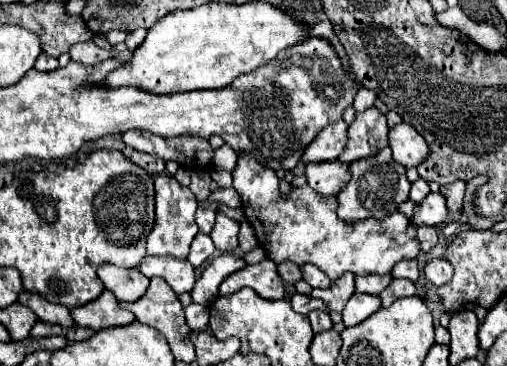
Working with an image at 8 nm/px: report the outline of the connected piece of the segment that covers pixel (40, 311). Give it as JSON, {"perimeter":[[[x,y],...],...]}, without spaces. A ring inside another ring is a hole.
{"perimeter":[[[22,291],[18,297],[18,303],[24,303],[26,307],[30,307],[40,321],[46,323],[54,323],[54,325],[62,325],[62,327],[74,327],[74,319],[68,311],[68,307],[64,305],[54,305],[50,301],[46,301],[44,297],[30,293],[30,291]]]}

